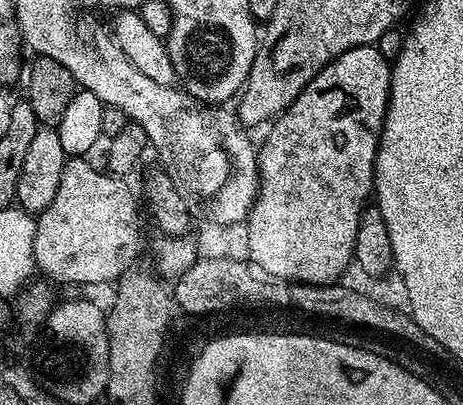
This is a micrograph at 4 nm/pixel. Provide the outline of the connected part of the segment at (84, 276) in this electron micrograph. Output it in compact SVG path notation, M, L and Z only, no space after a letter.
M73 156L66 161L63 168L63 176L59 180L59 188L55 192L55 198L51 200L51 204L47 209L42 210L40 214L36 215L37 231L35 232L33 265L40 273L42 270L46 274L42 275L53 284L58 284L57 282L78 282L81 286L97 286L100 282L116 283L117 279L134 265L133 261L137 258L137 249L141 246L141 218L137 215L137 202L133 199L133 194L129 191L128 184L125 183L126 179L121 176L114 176L104 169L102 169L103 171L96 170L91 163L85 161L89 160L81 156Z

